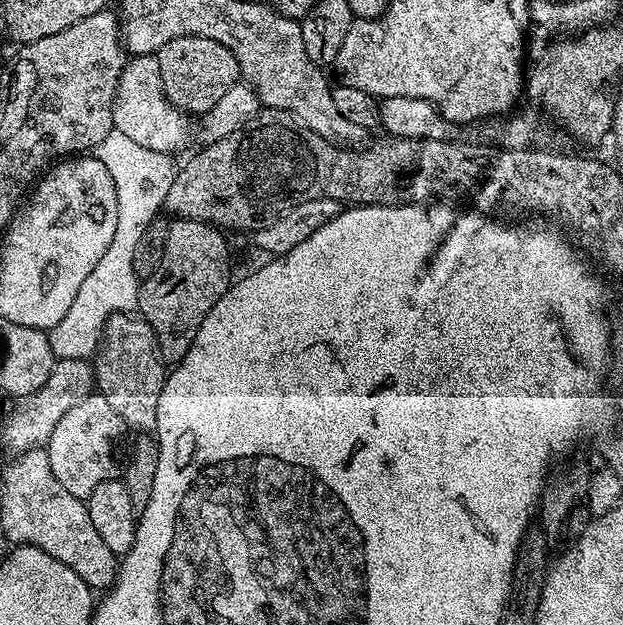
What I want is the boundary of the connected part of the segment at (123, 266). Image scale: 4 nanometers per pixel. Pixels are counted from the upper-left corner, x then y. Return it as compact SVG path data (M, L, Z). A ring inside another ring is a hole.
M114 132L114 142L115 150L100 149L97 157L105 164L109 176L113 176L113 188L117 188L117 228L113 228L113 240L109 248L105 248L105 256L101 256L93 272L85 276L85 284L81 284L81 292L77 292L77 300L73 300L73 308L65 312L61 324L49 331L51 351L56 359L90 359L103 340L107 321L114 314L125 314L138 307L141 280L137 272L133 272L133 252L137 240L145 236L145 228L160 217L165 196L169 196L169 188L175 183L177 162L172 155L153 152L153 148L136 144L121 132Z

